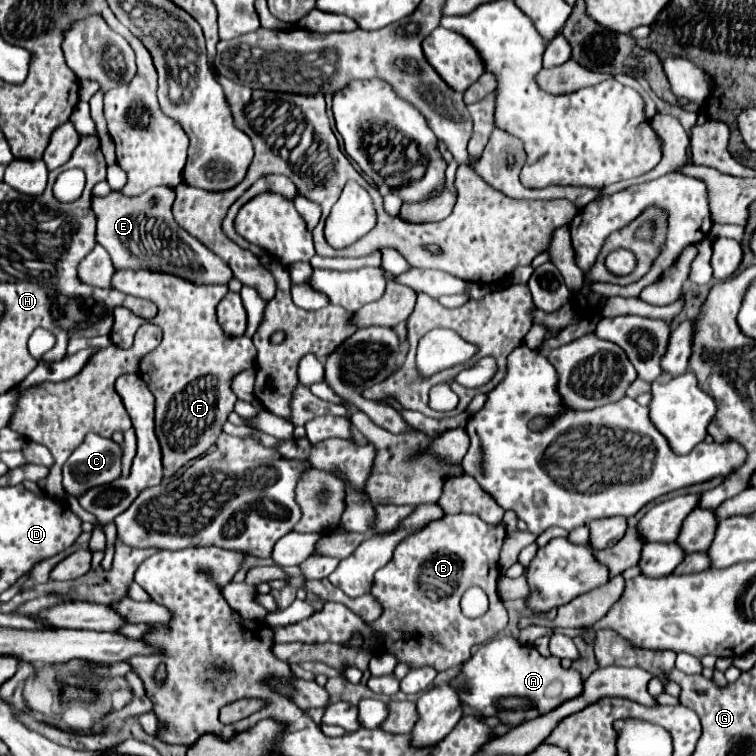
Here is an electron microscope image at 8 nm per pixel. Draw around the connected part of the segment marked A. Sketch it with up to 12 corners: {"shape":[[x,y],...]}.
{"shape":[[492,638],[452,682],[504,724],[554,710],[580,674],[514,638]]}

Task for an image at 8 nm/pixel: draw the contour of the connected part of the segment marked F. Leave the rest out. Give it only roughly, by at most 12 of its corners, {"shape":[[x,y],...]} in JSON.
{"shape":[[116,270],[152,300],[162,342],[138,372],[156,398],[164,476],[216,442],[254,368],[220,330],[226,284]]}

